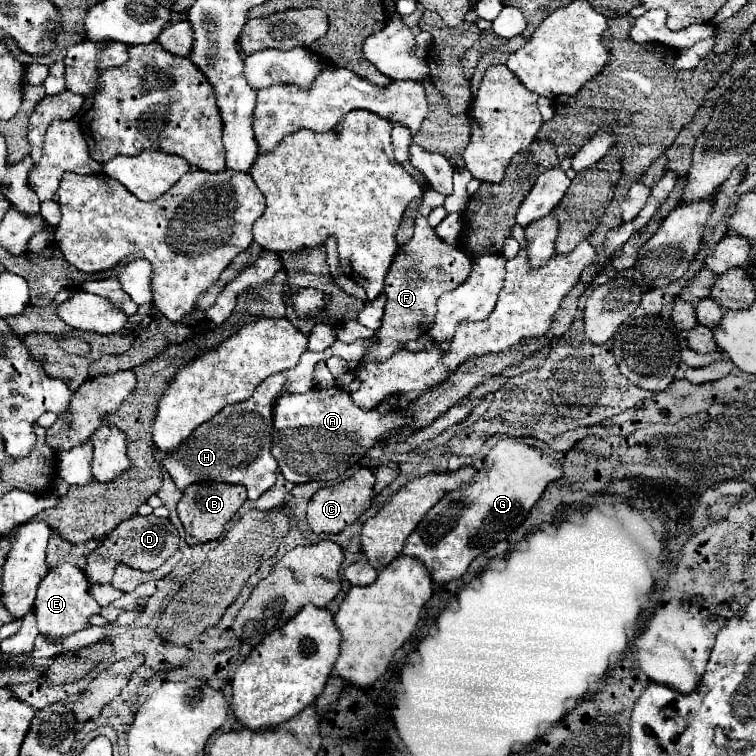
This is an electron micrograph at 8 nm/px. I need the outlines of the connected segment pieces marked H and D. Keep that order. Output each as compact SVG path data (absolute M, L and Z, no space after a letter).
M374 337L368 341L356 341L356 343L336 341L332 347L328 347L322 353L310 353L310 351L302 353L296 367L268 377L264 383L260 383L260 387L256 387L250 399L224 407L220 415L214 415L210 421L200 425L188 437L188 441L178 447L178 451L160 459L162 465L168 469L170 477L182 491L190 483L198 483L198 481L224 481L224 483L244 485L248 489L248 499L256 501L266 489L270 489L276 483L276 477L280 473L276 459L270 453L272 433L274 433L272 411L274 411L276 399L282 393L310 391L314 387L314 367L318 361L326 361L330 355L340 355L348 363L356 365L358 359L372 343L374 343Z
M134 515L128 521L122 521L120 527L110 531L100 545L88 555L86 563L86 577L90 583L110 583L114 575L116 563L128 563L130 567L142 569L142 571L152 571L160 567L174 551L178 549L178 531L170 523L170 519L162 519L156 515Z

